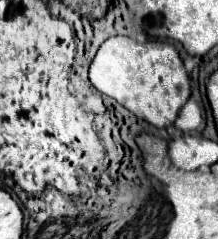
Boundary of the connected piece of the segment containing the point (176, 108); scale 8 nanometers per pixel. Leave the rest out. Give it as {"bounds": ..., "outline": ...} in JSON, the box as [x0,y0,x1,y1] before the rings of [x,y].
{"bounds":[90,36,190,128],"outline":[[[128,36],[108,38],[92,60],[90,82],[102,94],[114,98],[118,104],[156,128],[170,126],[190,98],[190,80],[178,50],[170,42],[160,40],[140,44]]]}

